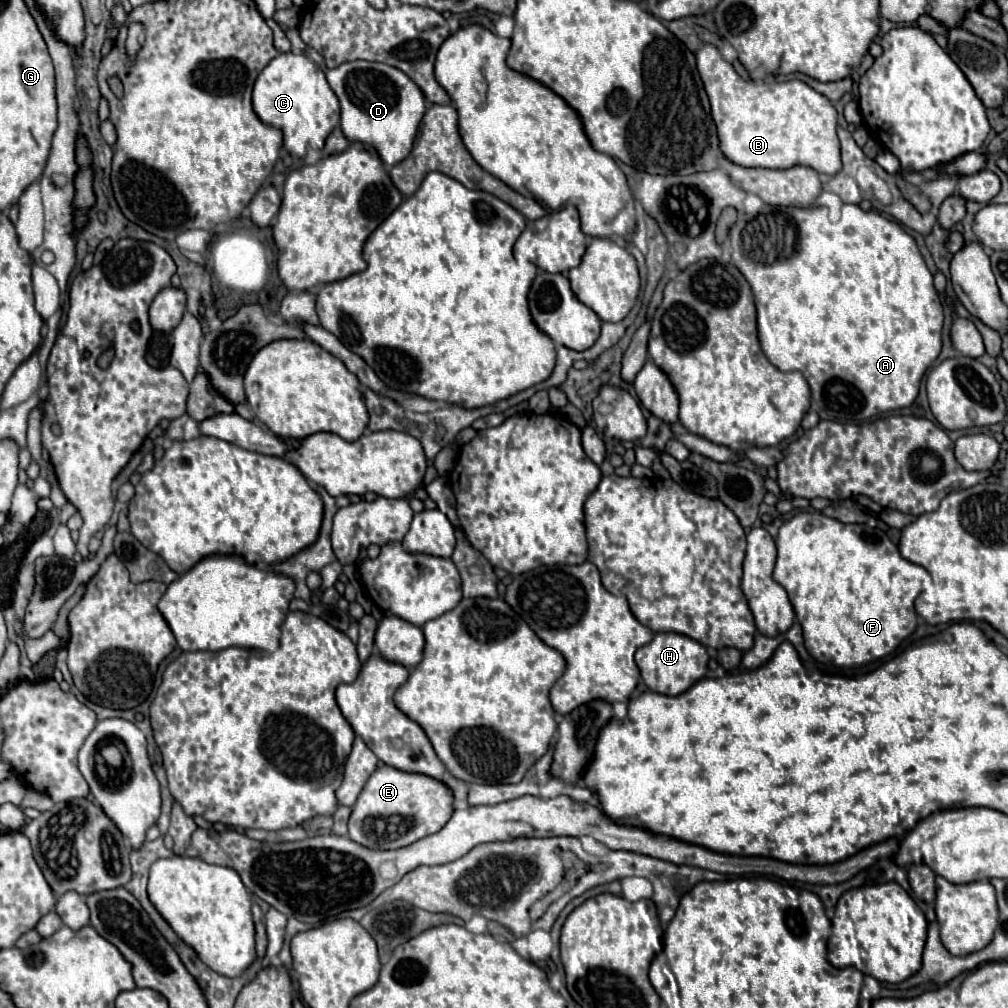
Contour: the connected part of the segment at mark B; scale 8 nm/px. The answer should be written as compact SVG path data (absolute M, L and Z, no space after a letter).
M701 45L697 55L697 69L703 87L711 101L713 121L719 131L723 155L743 167L789 169L807 165L817 173L833 177L841 169L839 139L837 139L837 111L827 97L811 89L799 79L785 83L745 81L727 63L715 45Z

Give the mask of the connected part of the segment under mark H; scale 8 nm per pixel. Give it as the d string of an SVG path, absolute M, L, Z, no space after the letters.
M657 633L651 643L639 647L635 653L635 663L641 671L645 685L651 691L663 695L679 695L685 689L689 689L693 683L703 679L707 671L707 661L709 661L707 649L701 643L693 641L691 637L675 633Z

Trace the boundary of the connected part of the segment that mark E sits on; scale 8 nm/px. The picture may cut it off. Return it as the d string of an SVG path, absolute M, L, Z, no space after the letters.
M381 765L365 783L349 819L349 837L369 849L399 849L427 835L433 835L453 815L453 791L443 781L421 777L421 773L401 773L391 765Z

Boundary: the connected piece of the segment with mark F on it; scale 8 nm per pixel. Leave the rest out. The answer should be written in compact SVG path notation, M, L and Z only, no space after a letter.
M801 511L783 523L775 541L777 563L773 579L789 593L797 621L803 627L805 647L817 661L825 657L839 667L865 665L893 653L895 647L915 631L917 613L913 601L923 591L927 571L903 559L885 531L867 525L843 525L819 511Z

